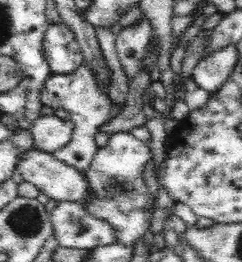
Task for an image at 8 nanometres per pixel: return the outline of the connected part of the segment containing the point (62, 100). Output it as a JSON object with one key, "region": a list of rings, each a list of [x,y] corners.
{"region":[[[85,60],[70,74],[50,74],[48,77],[40,94],[43,106],[50,107],[54,111],[62,109],[70,114],[73,121],[73,133],[69,143],[64,148],[54,151],[53,155],[60,162],[65,162],[82,173],[90,166],[96,150],[99,149],[94,143],[96,126],[102,124],[110,116],[112,103],[107,87],[110,86],[111,78],[100,83],[96,78],[96,73],[85,64]]]}

